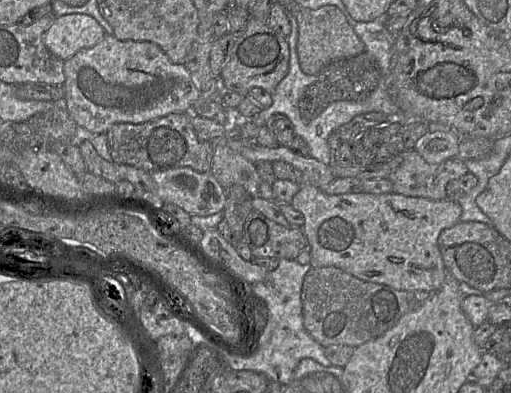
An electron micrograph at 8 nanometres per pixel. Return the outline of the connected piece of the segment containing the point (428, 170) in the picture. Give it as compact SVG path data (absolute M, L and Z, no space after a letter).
M402 150L400 155L401 163L388 178L393 192L405 196L447 199L448 183L469 172L465 162L456 158L430 164L417 150Z

